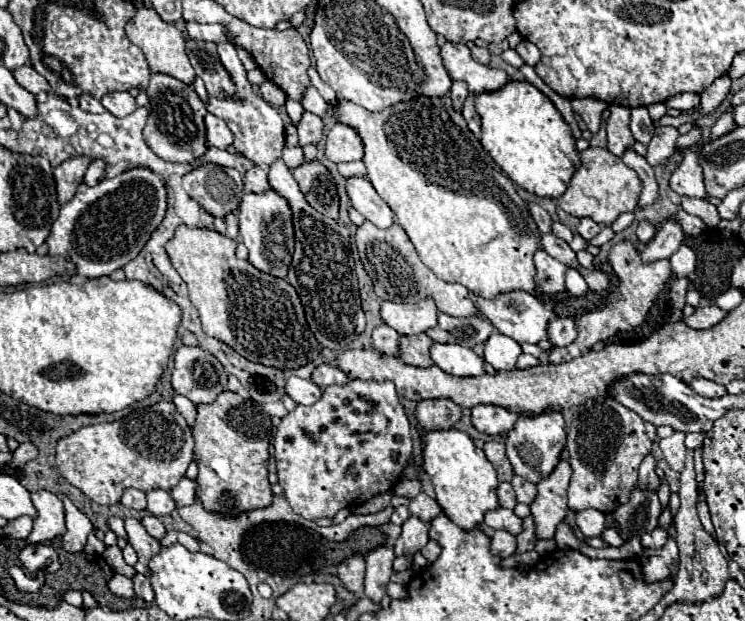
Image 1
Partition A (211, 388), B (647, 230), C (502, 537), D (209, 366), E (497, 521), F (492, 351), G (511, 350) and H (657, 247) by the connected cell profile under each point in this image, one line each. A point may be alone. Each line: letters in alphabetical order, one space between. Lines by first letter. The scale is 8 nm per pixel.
A D
B
C
E
F G
H

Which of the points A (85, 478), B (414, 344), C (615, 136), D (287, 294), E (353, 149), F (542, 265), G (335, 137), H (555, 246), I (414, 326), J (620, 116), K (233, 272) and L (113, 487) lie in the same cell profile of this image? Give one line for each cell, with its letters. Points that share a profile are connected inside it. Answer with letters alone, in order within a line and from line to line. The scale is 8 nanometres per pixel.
A L
B
C J
D K
E G
F
H
I

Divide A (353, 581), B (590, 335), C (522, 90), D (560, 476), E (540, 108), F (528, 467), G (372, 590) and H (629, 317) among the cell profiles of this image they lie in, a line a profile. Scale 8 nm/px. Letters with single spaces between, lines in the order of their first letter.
A
B H
C E
D
F
G

